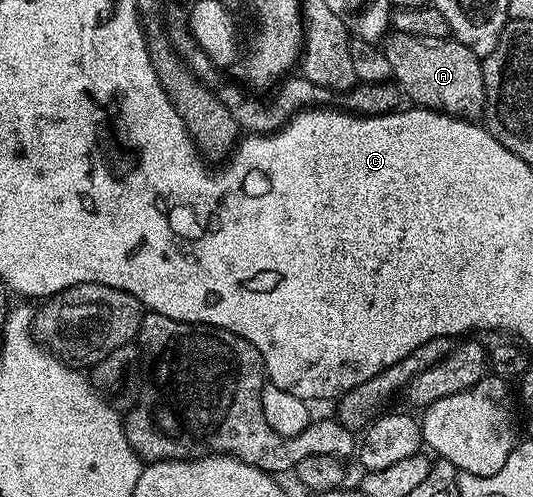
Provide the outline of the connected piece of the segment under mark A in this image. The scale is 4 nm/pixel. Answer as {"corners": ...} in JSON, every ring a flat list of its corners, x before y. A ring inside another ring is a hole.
{"corners":[[393,32,384,39,383,49,387,64,391,64,392,81,408,101,413,101,410,103,414,107,439,110,466,120,476,119,484,111,482,59,456,38,424,38]]}

